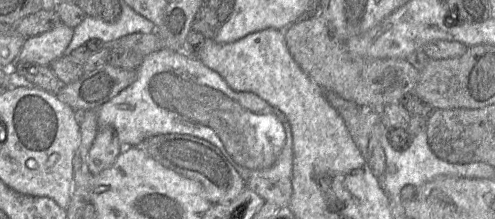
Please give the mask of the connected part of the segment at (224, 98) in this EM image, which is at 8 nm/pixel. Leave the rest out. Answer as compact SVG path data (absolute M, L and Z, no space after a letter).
M163 48L159 51L152 52L147 56L144 56L143 61L137 69L137 79L110 101L93 110L96 111L97 124L99 128L111 126L116 130L119 141L122 145L121 152L123 152L124 147L136 147L143 140L151 136L170 133L189 134L207 140L217 146L245 182L253 177L261 177L271 180L280 180L286 178L291 179L293 163L292 132L285 115L279 109L271 106L268 102L253 92L233 90L218 72L205 66L195 56L188 56L182 51L174 51L168 48Z

